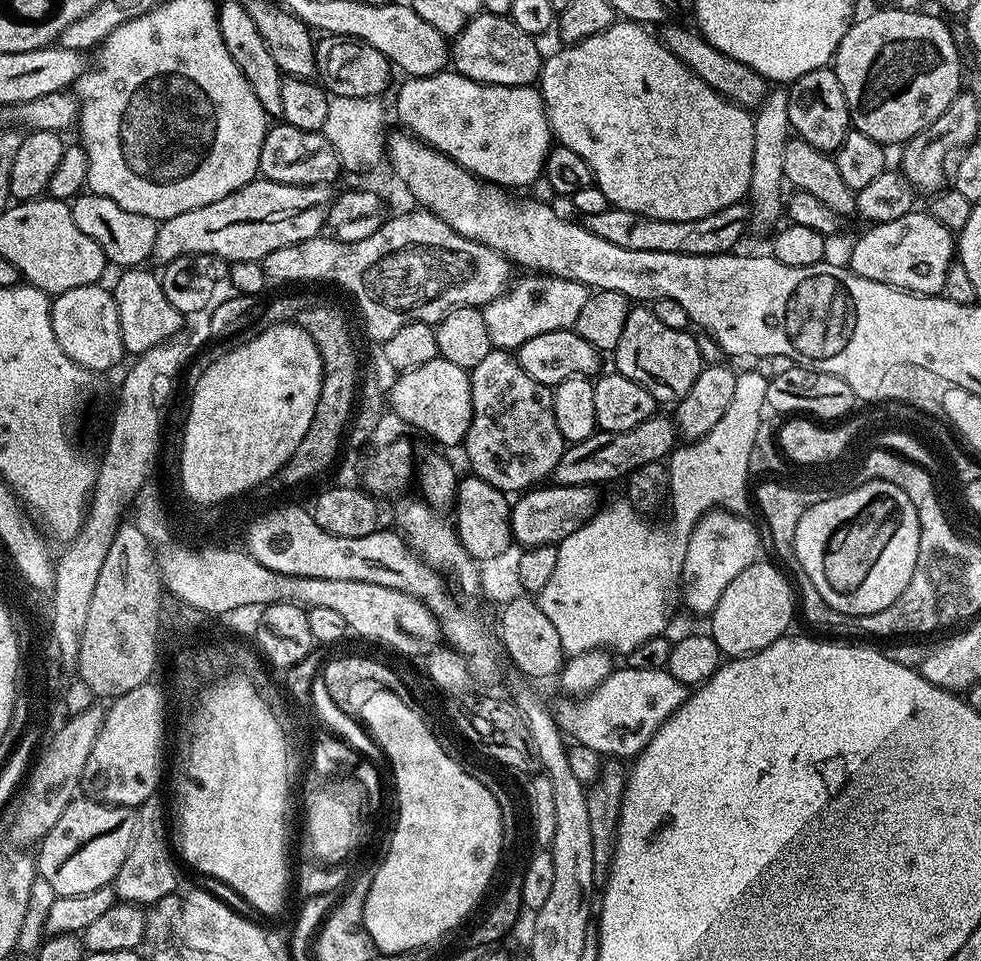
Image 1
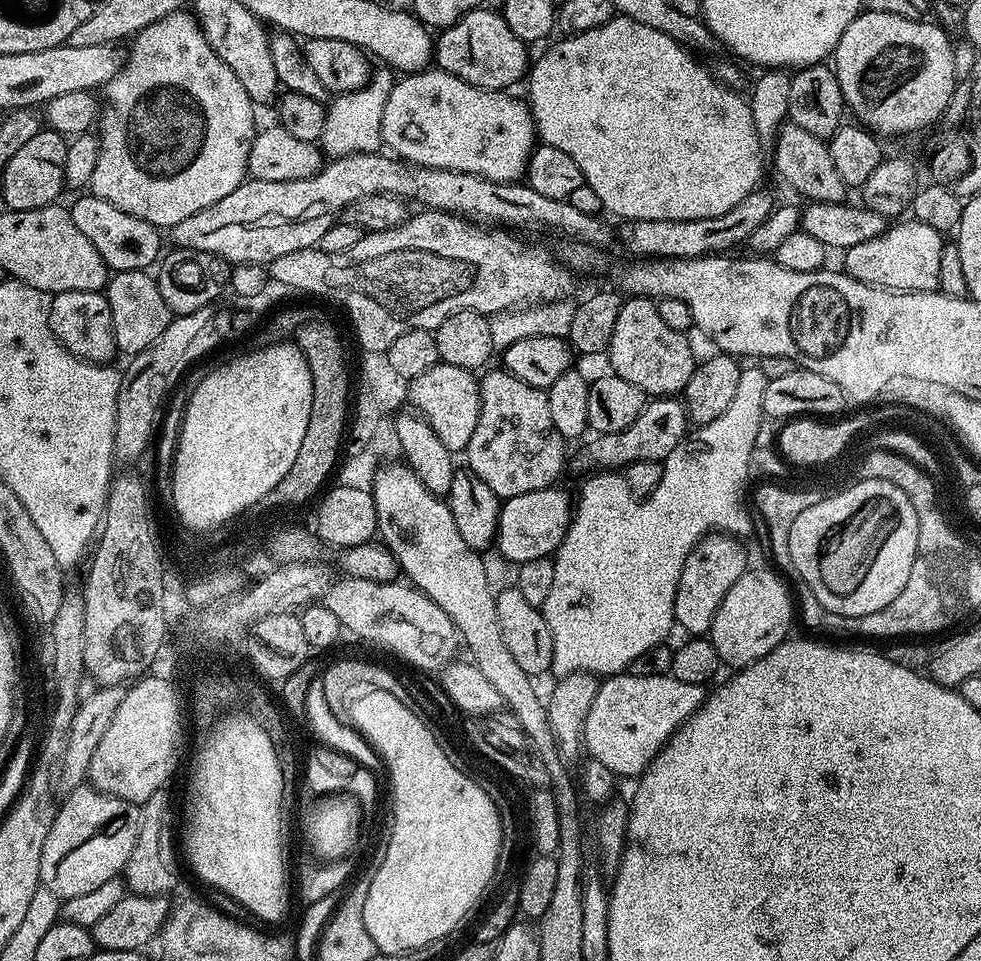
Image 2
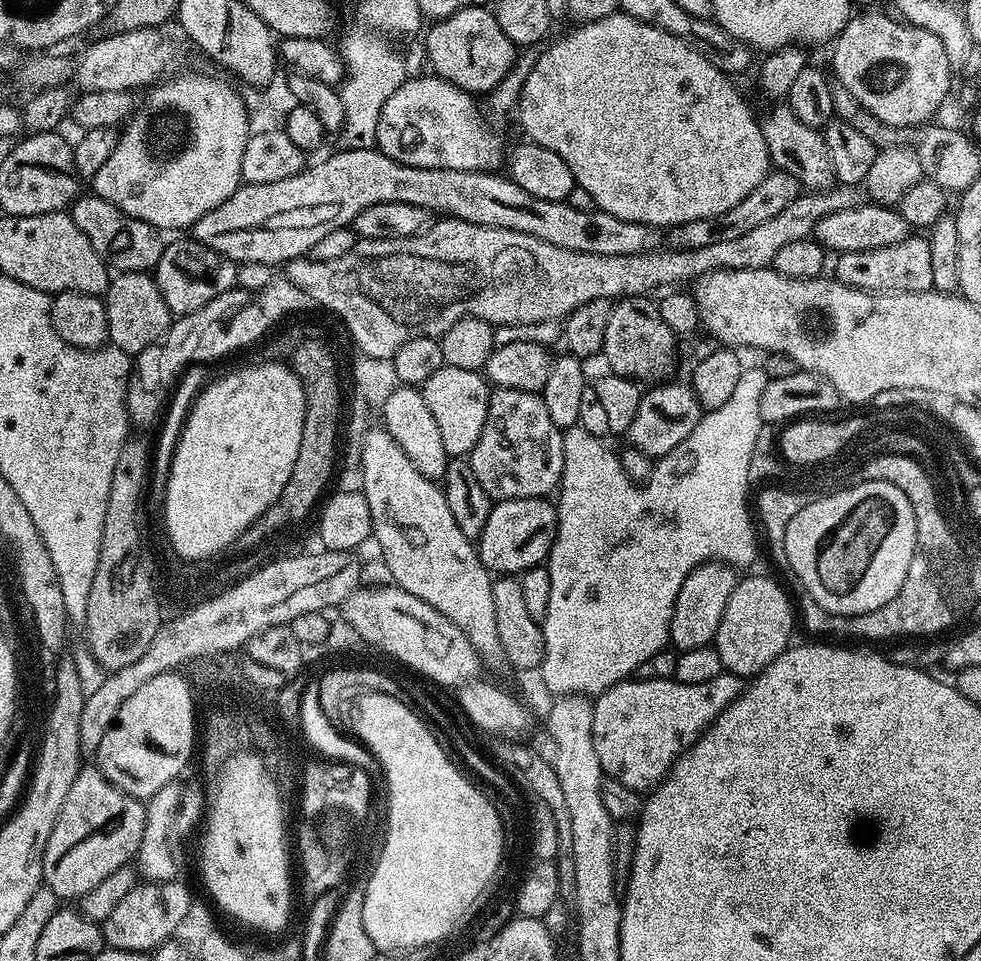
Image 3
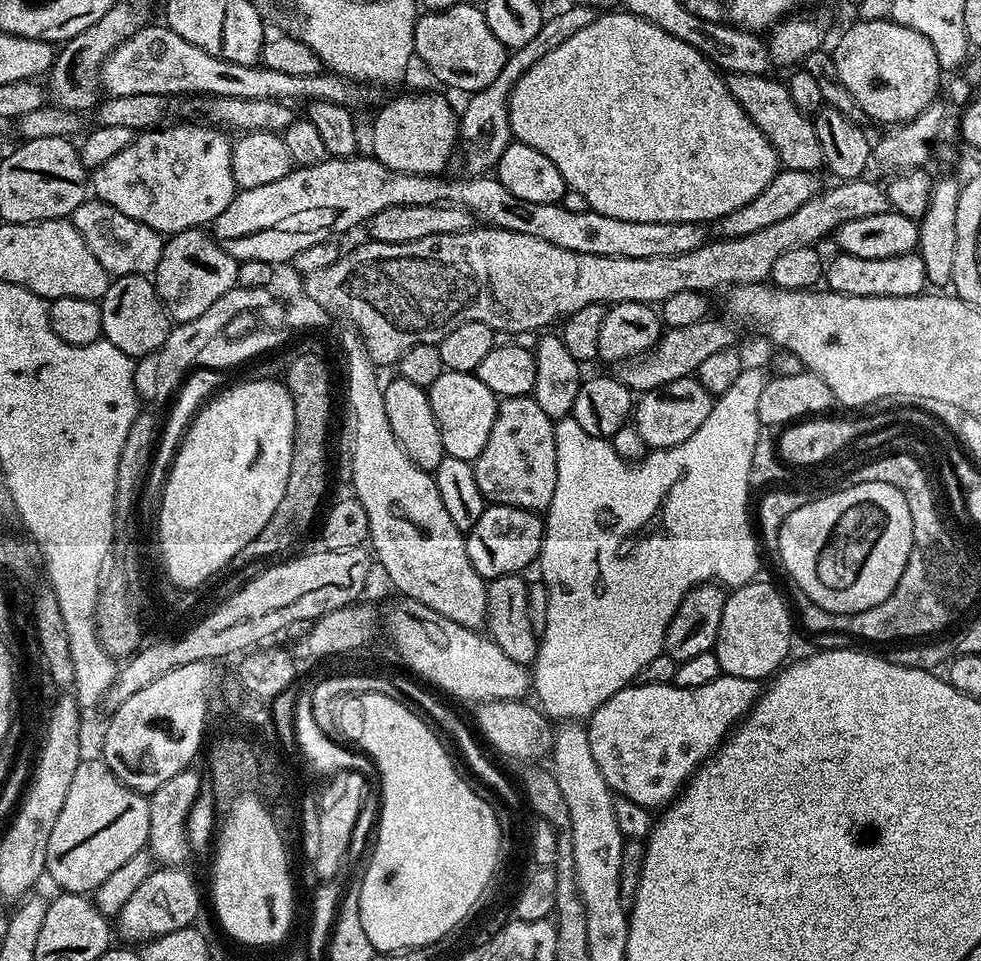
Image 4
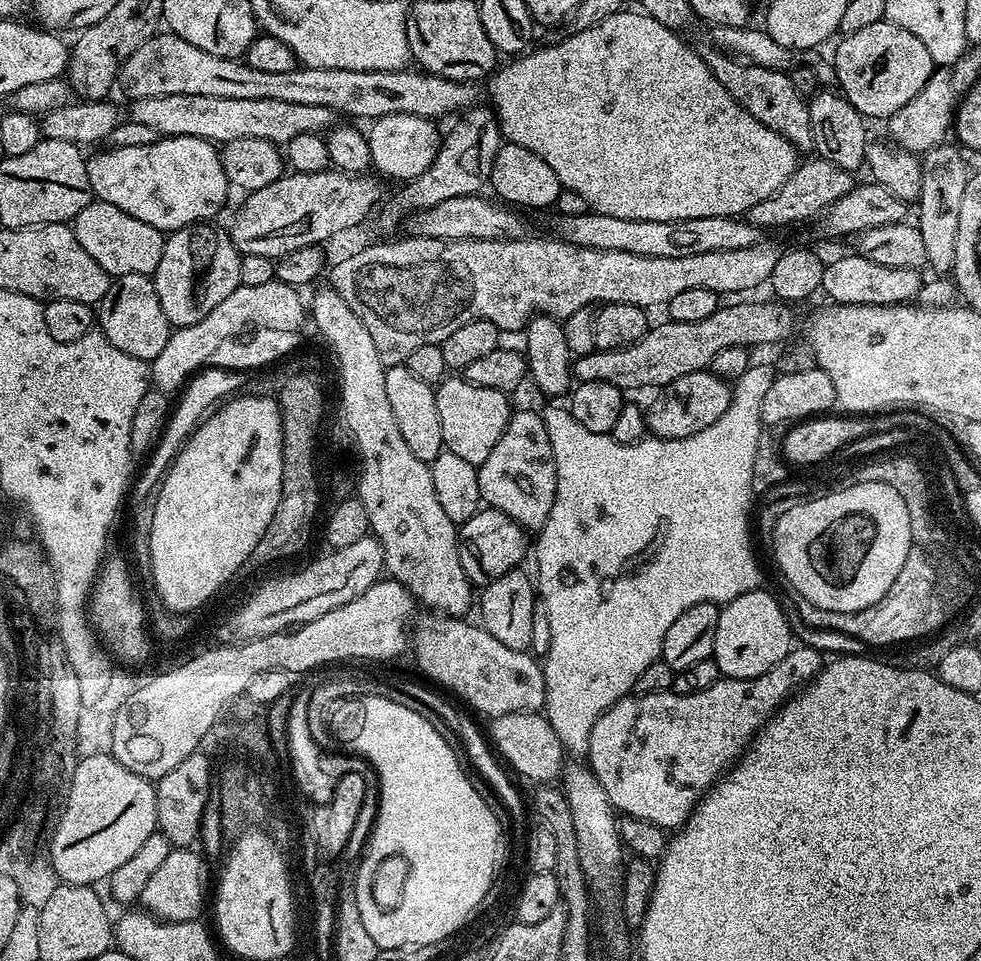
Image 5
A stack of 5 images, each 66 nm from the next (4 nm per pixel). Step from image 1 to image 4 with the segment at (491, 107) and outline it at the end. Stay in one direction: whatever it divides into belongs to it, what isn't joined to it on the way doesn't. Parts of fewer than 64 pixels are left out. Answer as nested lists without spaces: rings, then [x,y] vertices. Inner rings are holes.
[[[420,92],[417,96],[400,96],[392,100],[376,116],[372,124],[371,155],[375,156],[382,166],[390,166],[390,170],[409,172],[419,176],[431,176],[443,173],[452,151],[458,148],[458,112],[448,105],[444,96],[435,96],[432,92]]]

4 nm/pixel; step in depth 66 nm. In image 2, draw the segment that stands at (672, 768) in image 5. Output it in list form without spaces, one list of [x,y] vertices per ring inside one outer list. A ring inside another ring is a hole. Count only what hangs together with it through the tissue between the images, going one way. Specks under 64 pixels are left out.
[[[670,674],[607,677],[597,687],[594,706],[586,714],[583,747],[591,759],[602,762],[617,778],[639,778],[670,737],[703,706],[705,699],[705,685],[687,684]]]

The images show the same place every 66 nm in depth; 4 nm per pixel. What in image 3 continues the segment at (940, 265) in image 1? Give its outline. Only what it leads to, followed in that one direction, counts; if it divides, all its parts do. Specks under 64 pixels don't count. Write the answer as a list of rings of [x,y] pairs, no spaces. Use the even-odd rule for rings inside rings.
[[[910,234],[894,246],[882,246],[878,250],[854,250],[841,252],[835,257],[835,279],[852,288],[867,292],[930,292],[934,278],[930,275],[930,246],[920,234]]]

